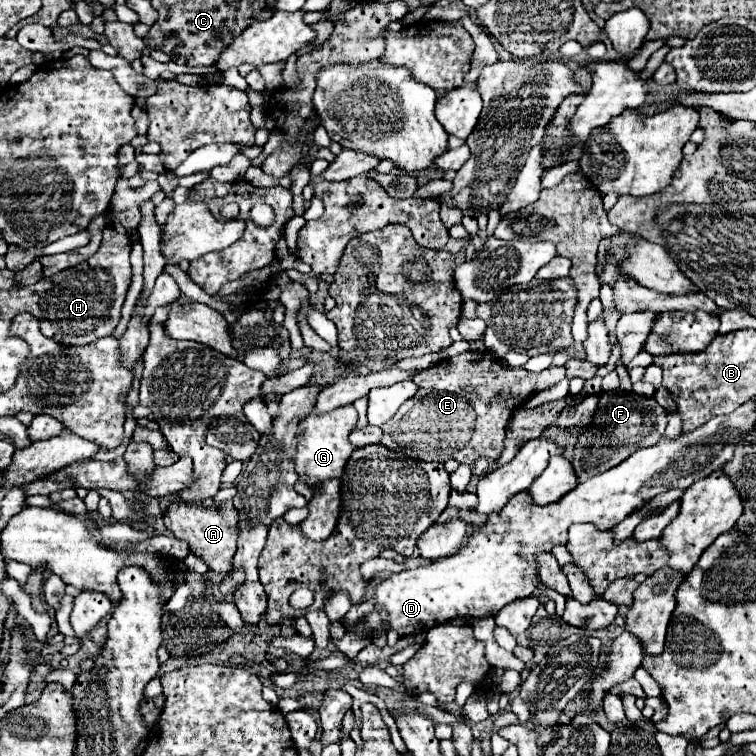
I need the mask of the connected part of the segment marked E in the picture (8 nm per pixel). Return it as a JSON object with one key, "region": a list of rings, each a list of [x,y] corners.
{"region":[[[478,351],[444,359],[414,377],[418,393],[380,427],[384,431],[380,445],[422,461],[446,463],[454,459],[470,465],[480,457],[498,459],[514,409],[538,391],[562,381],[564,375],[564,367],[550,367],[542,373],[504,367],[492,353]]]}

